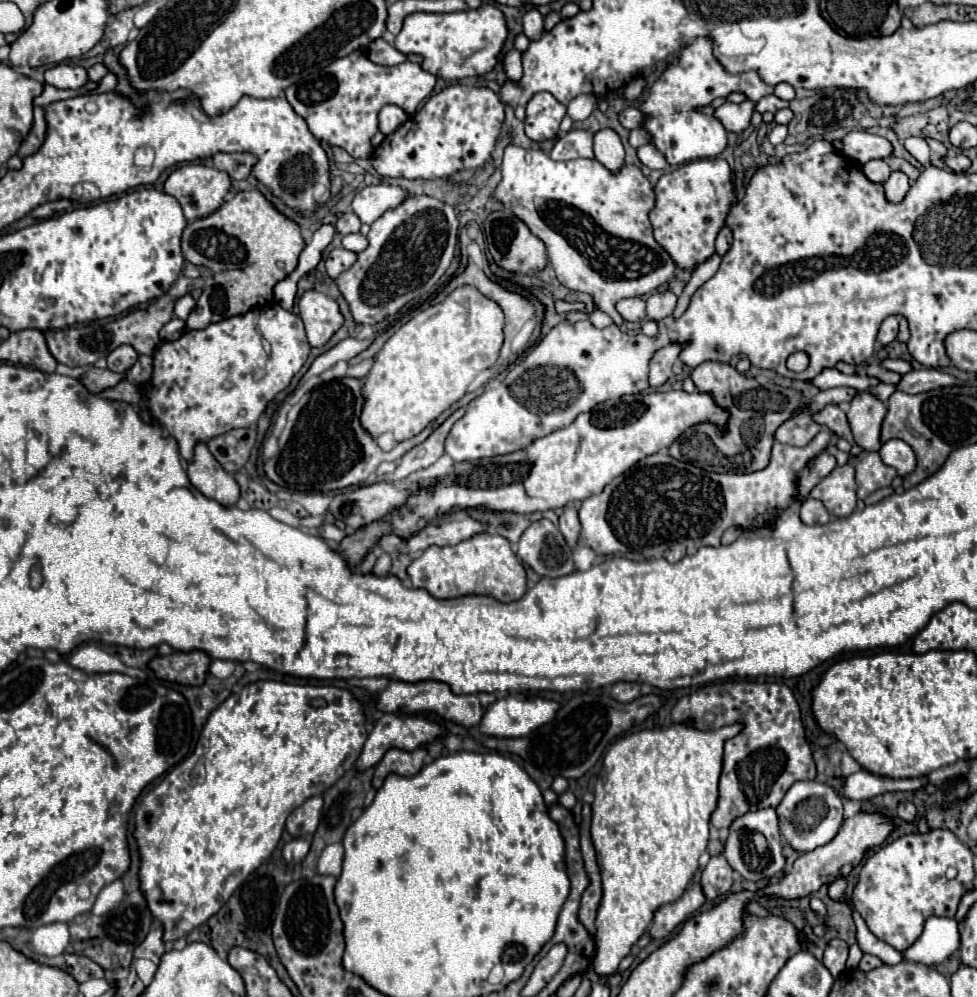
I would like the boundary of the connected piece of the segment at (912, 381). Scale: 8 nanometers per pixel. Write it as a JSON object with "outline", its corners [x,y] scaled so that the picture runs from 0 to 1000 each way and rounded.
{"outline":[[[936,370],[923,378],[919,390],[925,394],[946,394],[954,390],[972,388],[979,384],[979,378],[960,372],[960,370]]]}

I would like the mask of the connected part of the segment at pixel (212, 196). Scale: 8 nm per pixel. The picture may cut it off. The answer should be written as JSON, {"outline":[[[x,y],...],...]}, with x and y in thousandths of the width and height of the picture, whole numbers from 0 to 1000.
{"outline":[[[188,165],[184,170],[180,170],[168,184],[168,194],[176,196],[186,212],[192,224],[205,220],[205,218],[213,218],[219,212],[223,212],[223,208],[227,208],[231,196],[235,194],[237,182],[229,172],[223,172],[221,168],[213,168],[213,165]]]}

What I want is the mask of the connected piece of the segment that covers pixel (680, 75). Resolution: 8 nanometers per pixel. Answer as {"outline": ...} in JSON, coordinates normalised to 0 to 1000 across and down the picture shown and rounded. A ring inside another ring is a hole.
{"outline":[[[714,37],[708,43],[704,43],[700,47],[700,51],[696,53],[694,61],[684,65],[682,71],[669,81],[669,85],[663,91],[663,97],[659,99],[659,103],[653,107],[657,113],[657,127],[665,133],[665,141],[669,143],[669,147],[682,157],[684,165],[698,165],[704,161],[712,161],[712,159],[723,159],[723,157],[733,157],[743,149],[745,143],[745,131],[741,129],[741,125],[731,117],[731,115],[723,115],[719,111],[714,111],[716,107],[727,105],[733,97],[743,97],[751,91],[759,91],[766,97],[782,97],[792,93],[790,85],[784,85],[780,81],[780,77],[774,71],[766,71],[766,73],[745,73],[737,61],[729,55],[729,39],[727,37]]]}

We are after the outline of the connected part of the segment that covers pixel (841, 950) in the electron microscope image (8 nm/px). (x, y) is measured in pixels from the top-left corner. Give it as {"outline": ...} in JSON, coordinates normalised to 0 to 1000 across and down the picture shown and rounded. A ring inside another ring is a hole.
{"outline":[[[852,942],[843,952],[843,962],[841,962],[843,970],[858,980],[866,972],[866,962],[868,962],[868,948],[862,942]]]}

